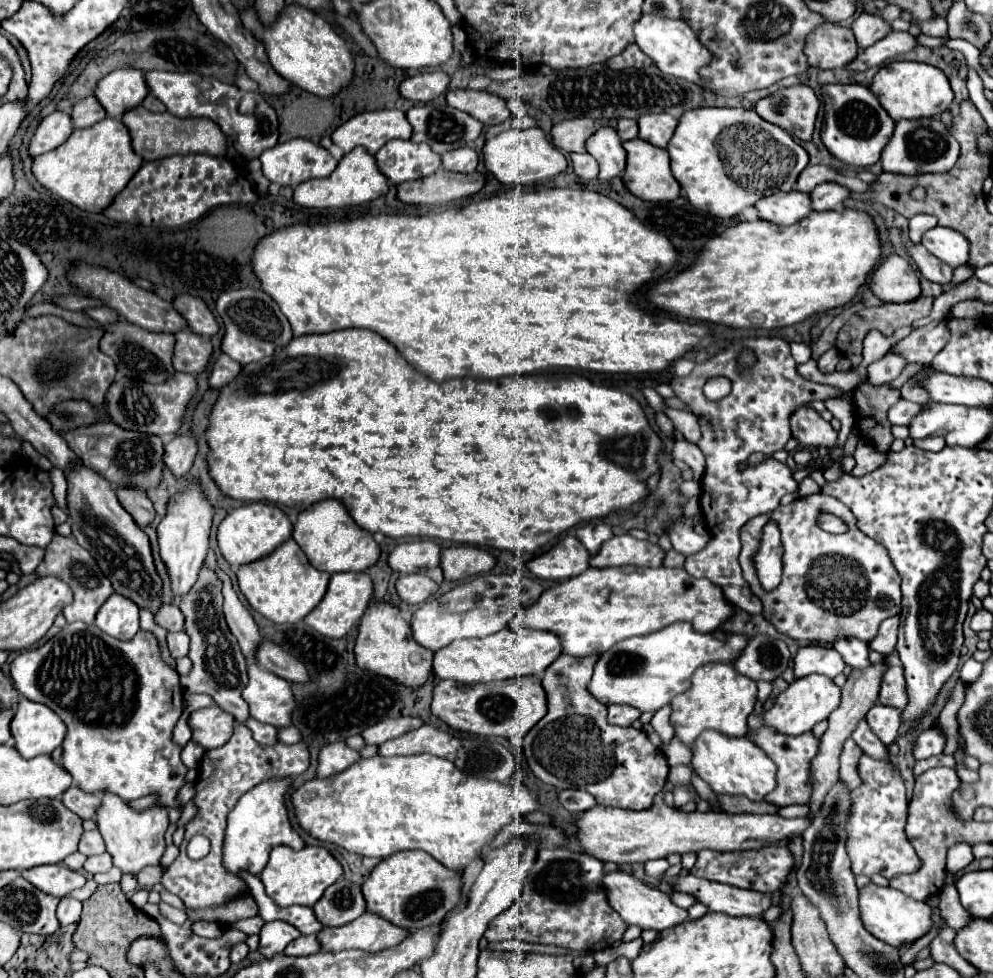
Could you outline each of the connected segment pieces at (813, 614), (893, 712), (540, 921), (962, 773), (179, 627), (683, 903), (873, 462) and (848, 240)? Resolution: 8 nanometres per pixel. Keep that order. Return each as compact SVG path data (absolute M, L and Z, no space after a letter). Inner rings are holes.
M811 494L797 498L787 506L779 506L769 516L757 516L741 528L740 539L742 549L739 563L743 577L749 582L753 594L761 598L763 616L785 636L795 640L831 642L837 634L849 634L863 642L871 642L877 636L879 624L901 610L901 578L889 558L889 552L885 546L865 536L855 526L855 516L849 508L831 496ZM821 510L843 516L847 532L829 534L819 530L817 514ZM769 518L779 524L785 546L785 566L783 582L777 590L765 592L757 586L759 578L753 558L759 550L759 544L755 544L755 534L761 534L763 538L761 528Z
M875 704L875 706L867 712L865 720L867 720L869 728L873 730L873 734L877 734L877 738L889 746L889 744L897 738L897 734L899 734L901 710Z
M541 848L537 854L537 860L525 880L521 896L493 922L489 922L489 928L485 932L487 942L503 942L503 940L525 940L525 942L539 942L539 944L553 944L561 948L571 950L605 950L611 948L611 944L619 942L627 924L621 920L621 916L611 908L607 900L607 892L603 888L605 864L589 854L573 852L569 848Z
M961 750L955 752L955 758L957 758L957 768L955 768L955 770L957 770L961 782L977 782L977 772L967 770L967 768L963 766L963 754L961 754Z
M165 604L161 606L161 614L155 616L155 622L163 626L167 632L183 632L185 630L185 616L179 606Z
M673 892L673 894L671 894L671 900L673 900L679 908L685 908L685 910L697 902L695 896L691 896L691 894L683 894L683 892Z
M859 440L853 458L857 460L857 464L849 474L851 476L865 476L867 472L873 472L877 466L881 466L881 462L885 460L885 454L875 452L875 448L867 440Z
M853 208L811 212L795 226L775 226L765 220L741 222L711 238L693 266L679 272L675 278L653 284L647 298L667 312L699 322L725 324L731 328L783 328L803 322L811 314L845 306L879 262L879 230L867 212Z

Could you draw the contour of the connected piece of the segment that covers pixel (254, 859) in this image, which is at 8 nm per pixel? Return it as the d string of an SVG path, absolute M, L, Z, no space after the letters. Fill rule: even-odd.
M269 778L267 782L257 784L253 790L245 792L237 806L229 814L227 830L225 830L225 868L231 872L239 872L241 868L253 872L255 876L261 874L265 864L269 862L269 854L275 846L287 844L291 848L303 848L303 838L293 830L287 806L285 806L285 794L289 792L293 784L293 778Z

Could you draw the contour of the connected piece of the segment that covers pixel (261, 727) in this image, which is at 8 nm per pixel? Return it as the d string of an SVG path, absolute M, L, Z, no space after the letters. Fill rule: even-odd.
M249 720L247 726L251 728L251 732L255 732L255 740L261 744L261 746L273 746L279 742L277 738L277 728L275 726L269 726L269 724L263 724L263 722L257 722L257 720Z

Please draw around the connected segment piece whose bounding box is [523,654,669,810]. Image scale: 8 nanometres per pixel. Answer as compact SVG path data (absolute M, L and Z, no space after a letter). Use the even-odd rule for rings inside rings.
M561 654L553 666L543 674L543 688L547 692L547 714L527 732L523 742L523 752L531 772L545 784L551 784L559 790L575 788L589 792L601 806L617 806L629 810L645 810L653 804L653 798L663 790L669 774L667 760L663 752L647 740L643 730L621 728L607 722L607 708L597 702L589 692L589 680L595 668L597 656L569 656Z

